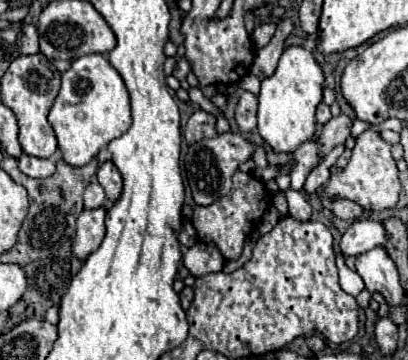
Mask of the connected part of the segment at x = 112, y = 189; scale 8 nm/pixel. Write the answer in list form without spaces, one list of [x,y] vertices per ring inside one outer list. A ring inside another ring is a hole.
[[[106,161],[106,163],[98,169],[96,177],[98,177],[100,185],[102,185],[104,191],[106,191],[108,201],[110,201],[110,203],[118,201],[118,193],[122,193],[122,175],[120,175],[118,169],[114,167],[114,163],[112,163],[112,161]]]

